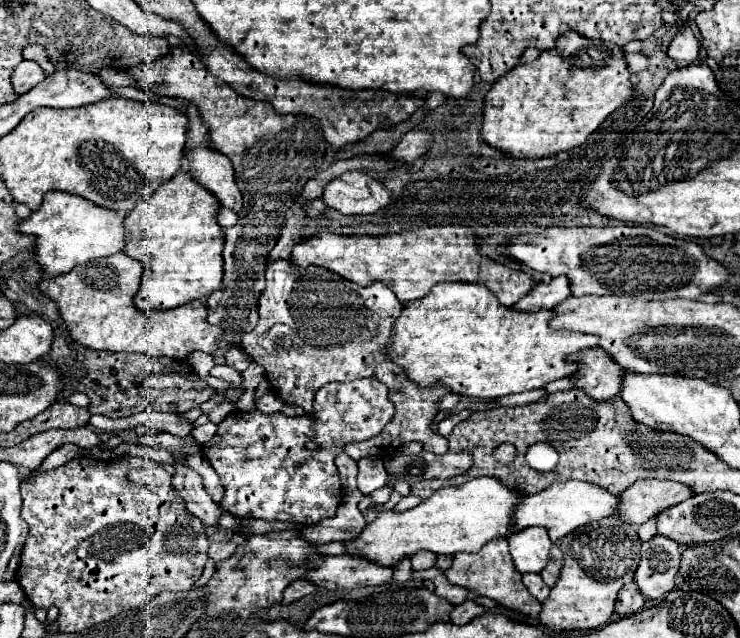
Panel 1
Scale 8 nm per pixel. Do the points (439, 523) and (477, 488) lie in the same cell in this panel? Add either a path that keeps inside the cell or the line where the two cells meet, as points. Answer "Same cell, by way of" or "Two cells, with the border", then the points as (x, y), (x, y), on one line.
Same cell, by way of (467, 508)

